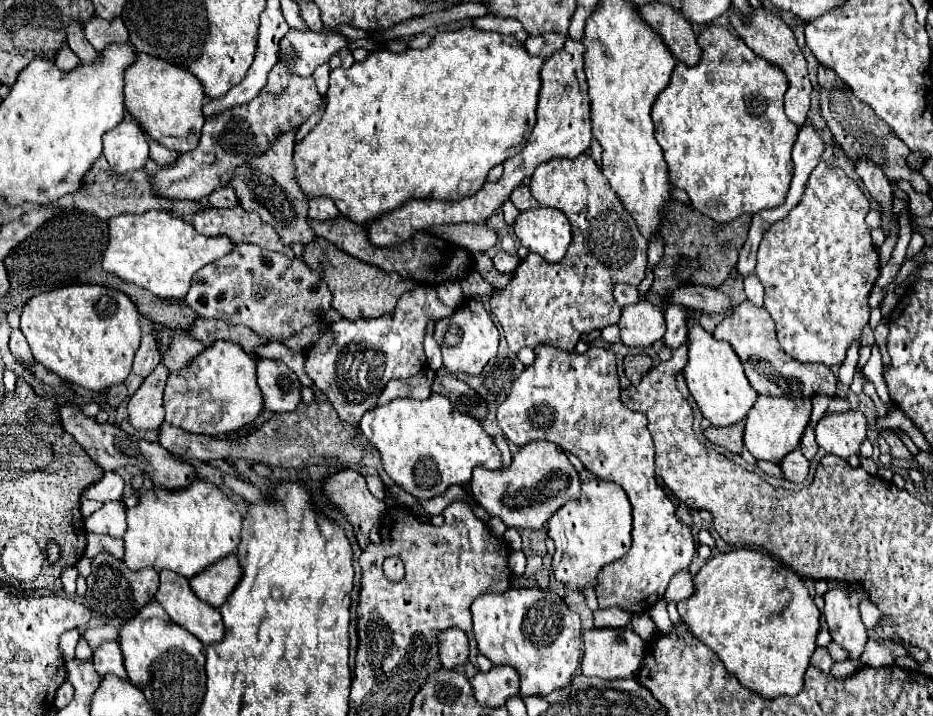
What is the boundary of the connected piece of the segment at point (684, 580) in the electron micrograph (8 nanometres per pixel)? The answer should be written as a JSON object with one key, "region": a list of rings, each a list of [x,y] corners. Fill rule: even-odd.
{"region":[[[685,569],[685,573],[677,573],[677,577],[673,577],[673,581],[669,583],[667,587],[667,593],[665,593],[665,601],[681,601],[685,597],[689,597],[693,593],[695,585],[693,585],[693,575],[689,569]]]}

